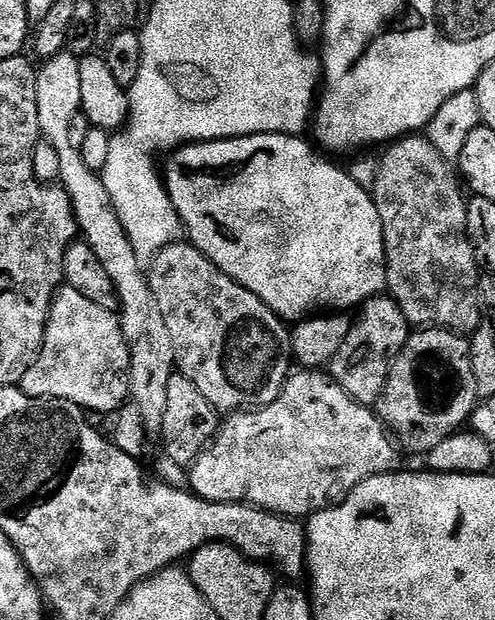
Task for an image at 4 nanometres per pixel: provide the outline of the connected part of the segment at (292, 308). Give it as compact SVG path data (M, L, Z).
M251 135L241 139L219 139L213 143L189 143L169 158L173 159L168 163L168 171L166 167L168 195L180 215L187 242L200 250L214 265L218 265L222 273L254 293L254 297L261 299L275 315L285 321L303 321L317 313L344 313L349 310L347 307L359 308L377 295L385 294L388 286L382 217L378 213L378 205L372 199L371 190L358 185L351 173L347 170L344 172L338 164L331 163L327 154L321 153L311 142L308 144L304 139L306 138L300 135Z

